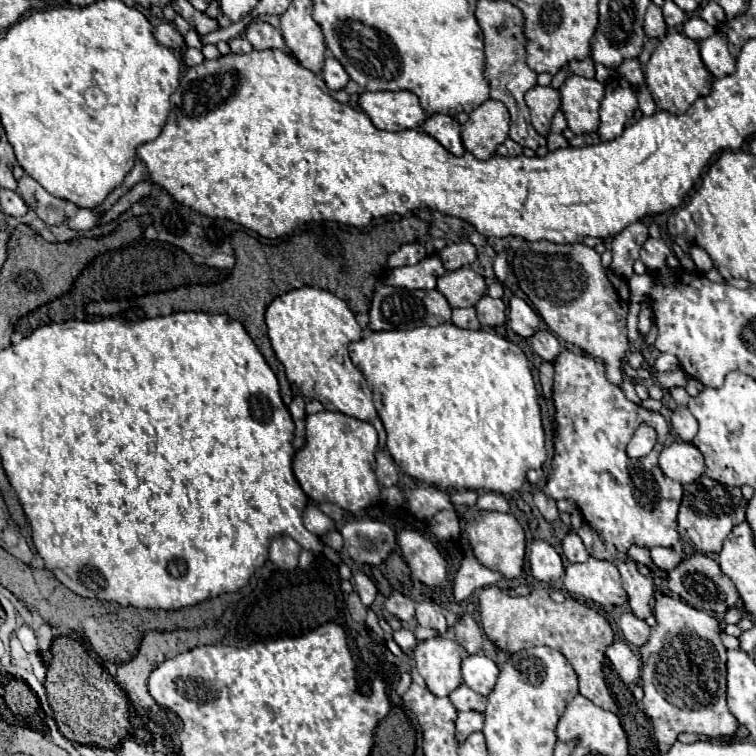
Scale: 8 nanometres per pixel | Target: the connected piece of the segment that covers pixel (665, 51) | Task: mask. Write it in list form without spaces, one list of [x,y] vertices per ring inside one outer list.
[[[670,31],[660,39],[658,47],[654,49],[654,53],[644,69],[644,79],[646,79],[646,85],[648,85],[656,105],[660,109],[666,109],[666,111],[678,113],[678,115],[686,113],[698,97],[710,95],[712,83],[714,83],[714,75],[706,69],[702,57],[700,57],[698,43],[680,31]]]

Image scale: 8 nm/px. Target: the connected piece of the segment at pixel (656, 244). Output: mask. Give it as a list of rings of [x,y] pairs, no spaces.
[[[650,237],[650,239],[644,243],[642,251],[640,251],[640,259],[642,259],[642,263],[644,263],[648,269],[656,271],[656,269],[662,269],[662,267],[666,265],[666,257],[668,257],[670,253],[672,253],[672,251],[670,251],[670,247],[666,245],[664,239],[652,239],[652,237]]]

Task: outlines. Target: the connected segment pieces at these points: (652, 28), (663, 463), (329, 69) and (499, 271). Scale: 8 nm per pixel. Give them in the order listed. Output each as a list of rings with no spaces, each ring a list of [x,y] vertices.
[[[650,3],[648,11],[646,11],[646,17],[644,17],[644,31],[648,37],[660,37],[666,33],[666,23],[664,23],[664,17],[662,17],[662,11],[658,5]]]
[[[676,441],[664,447],[658,465],[666,477],[678,483],[694,483],[706,469],[702,453],[686,441]]]
[[[328,57],[326,59],[326,65],[322,69],[322,79],[324,79],[324,83],[326,83],[326,87],[330,91],[340,91],[350,81],[350,77],[344,71],[344,67],[334,57]]]
[[[504,250],[497,254],[493,263],[494,273],[502,283],[506,280],[508,271],[507,251]]]

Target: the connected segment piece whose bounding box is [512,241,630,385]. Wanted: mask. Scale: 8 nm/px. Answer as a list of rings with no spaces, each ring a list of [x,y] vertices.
[[[524,241],[516,251],[512,265],[514,265],[514,275],[518,277],[520,289],[534,303],[534,307],[538,309],[540,317],[550,327],[550,331],[556,333],[560,339],[564,339],[568,345],[582,349],[586,355],[602,359],[606,367],[606,379],[614,381],[614,385],[620,385],[624,377],[622,365],[628,351],[628,337],[626,337],[626,317],[630,307],[628,283],[620,279],[614,271],[610,277],[610,271],[604,269],[600,263],[600,255],[582,243],[556,245],[550,241],[536,241],[536,243]]]

